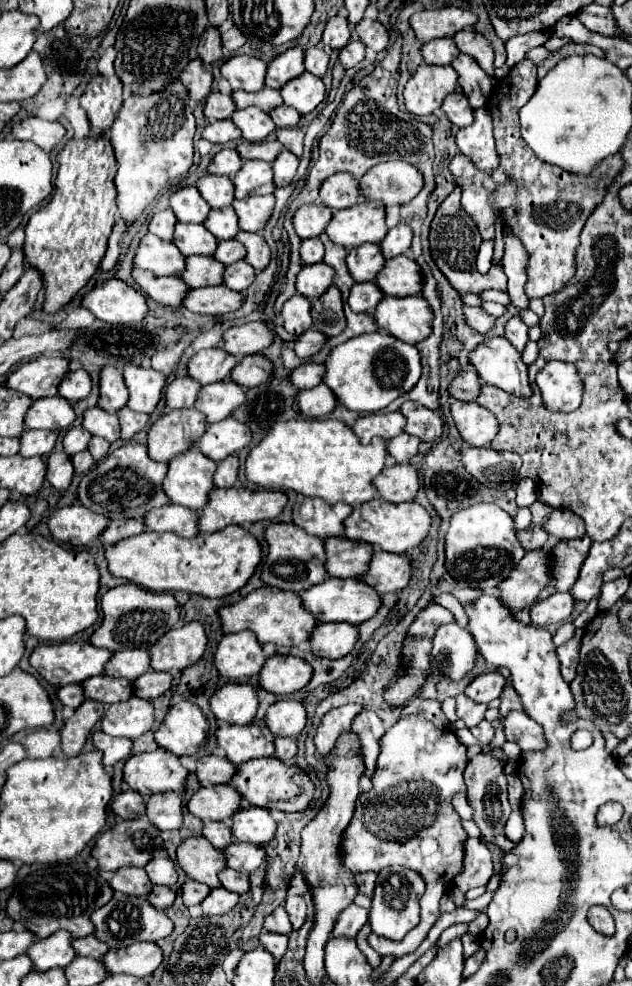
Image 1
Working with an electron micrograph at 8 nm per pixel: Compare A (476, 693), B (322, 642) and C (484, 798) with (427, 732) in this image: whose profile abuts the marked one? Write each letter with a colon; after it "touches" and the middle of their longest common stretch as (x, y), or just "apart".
A: apart
B: apart
C: touches (463, 776)

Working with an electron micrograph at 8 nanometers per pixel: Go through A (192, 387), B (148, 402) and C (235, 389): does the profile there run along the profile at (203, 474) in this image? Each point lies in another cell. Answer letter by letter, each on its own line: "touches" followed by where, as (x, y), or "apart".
A: apart
B: apart
C: apart

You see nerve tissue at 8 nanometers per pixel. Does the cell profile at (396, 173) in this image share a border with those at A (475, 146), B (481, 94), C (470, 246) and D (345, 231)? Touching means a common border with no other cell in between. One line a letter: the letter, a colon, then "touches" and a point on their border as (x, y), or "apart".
A: apart
B: apart
C: apart
D: touches (375, 199)

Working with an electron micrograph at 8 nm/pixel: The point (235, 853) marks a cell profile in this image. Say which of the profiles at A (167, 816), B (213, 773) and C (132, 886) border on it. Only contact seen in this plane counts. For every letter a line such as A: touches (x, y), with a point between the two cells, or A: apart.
A: apart
B: apart
C: apart

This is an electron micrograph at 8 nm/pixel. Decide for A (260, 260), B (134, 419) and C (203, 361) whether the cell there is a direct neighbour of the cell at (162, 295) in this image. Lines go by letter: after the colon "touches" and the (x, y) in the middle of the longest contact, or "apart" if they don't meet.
A: apart
B: apart
C: apart

